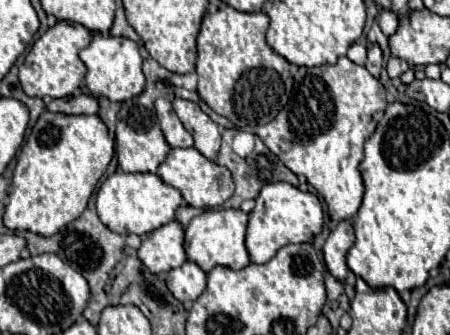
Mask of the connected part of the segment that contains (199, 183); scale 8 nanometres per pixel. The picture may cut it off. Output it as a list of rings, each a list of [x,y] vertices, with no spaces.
[[[173,148],[167,154],[165,162],[159,166],[157,176],[165,184],[177,188],[181,192],[183,200],[189,206],[203,208],[203,210],[223,206],[231,198],[231,194],[235,190],[235,184],[233,184],[233,178],[229,174],[229,170],[223,168],[223,166],[219,166],[219,164],[215,164],[215,162],[211,162],[211,160],[207,160],[195,148]]]

